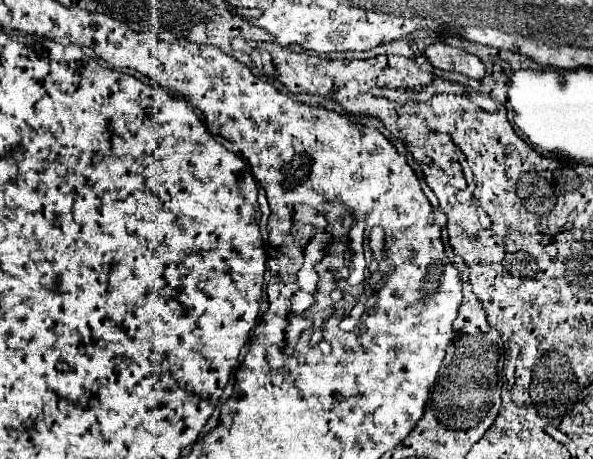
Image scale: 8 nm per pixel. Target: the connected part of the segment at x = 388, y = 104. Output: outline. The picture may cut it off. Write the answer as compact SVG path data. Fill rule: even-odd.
M258 43L250 55L256 61L256 57L262 59L260 51L268 51L270 59L274 63L274 77L286 85L292 93L318 93L324 97L334 97L344 109L352 111L352 113L370 113L374 117L378 117L384 127L396 137L400 139L408 151L422 151L422 141L426 139L426 127L422 127L422 119L418 119L418 103L420 99L412 97L396 97L390 95L388 89L380 89L386 91L386 95L382 95L378 91L378 87L392 87L392 89L404 89L404 91L420 91L432 83L438 81L438 77L434 77L430 71L418 67L412 59L406 57L396 57L396 55L378 55L372 59L324 59L318 57L316 53L296 53L288 47L282 47L278 43Z

